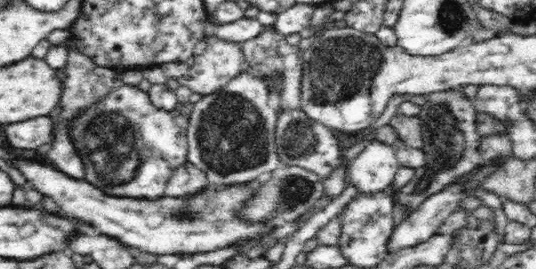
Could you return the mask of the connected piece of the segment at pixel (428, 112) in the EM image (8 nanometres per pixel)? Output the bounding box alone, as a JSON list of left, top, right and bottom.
[400,91,483,209]

